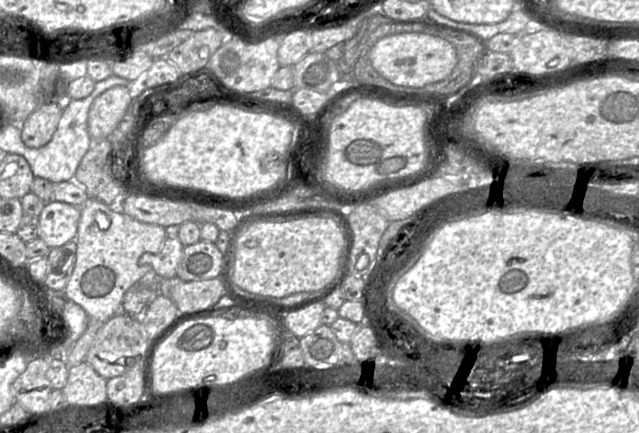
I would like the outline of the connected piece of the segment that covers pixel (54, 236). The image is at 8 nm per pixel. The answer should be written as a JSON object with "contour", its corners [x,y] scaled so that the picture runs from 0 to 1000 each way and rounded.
{"contour":[[[80,464],[70,469],[59,503],[59,550],[78,573],[94,570],[117,552],[125,478],[102,467]]]}

